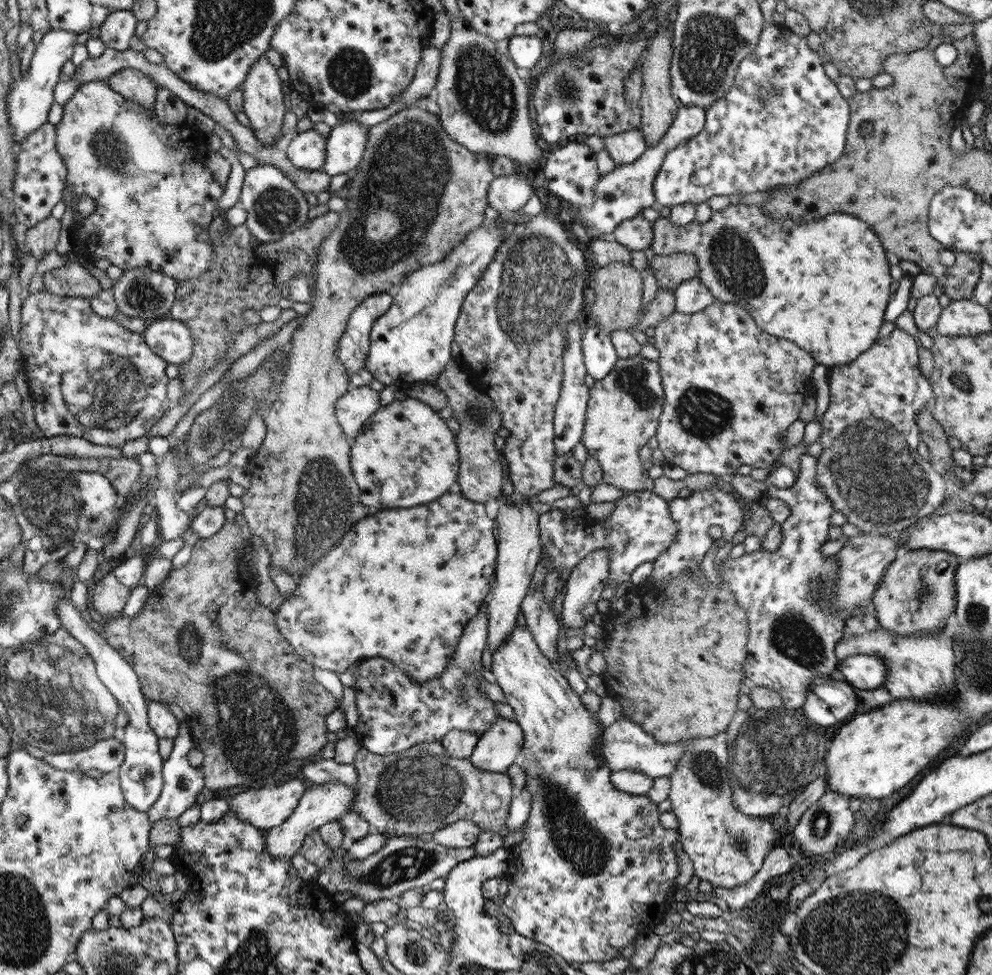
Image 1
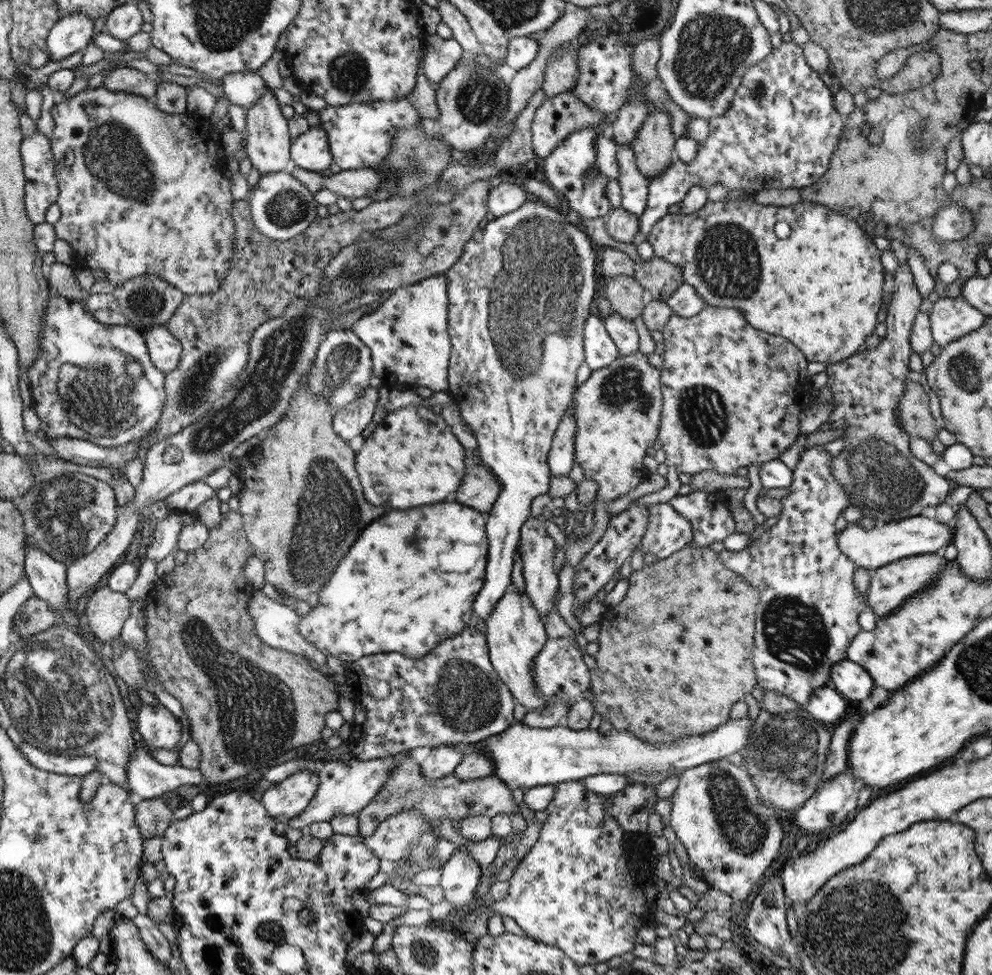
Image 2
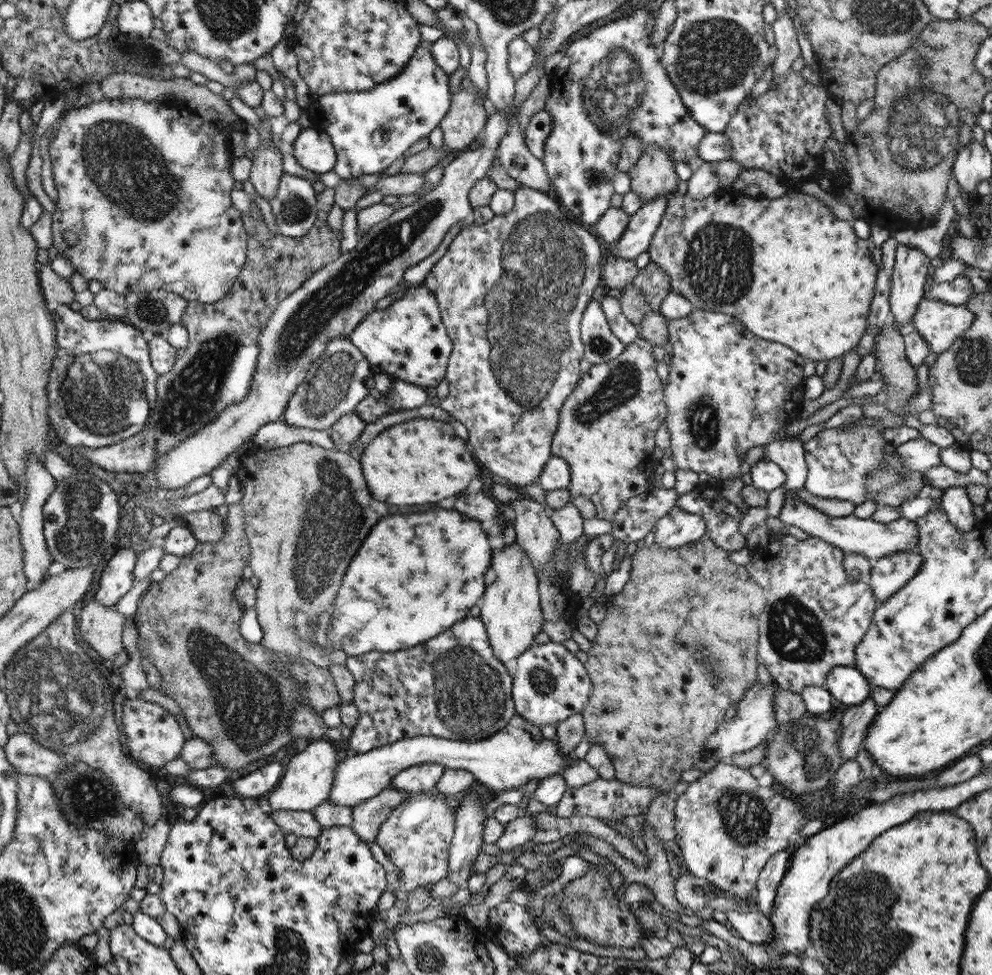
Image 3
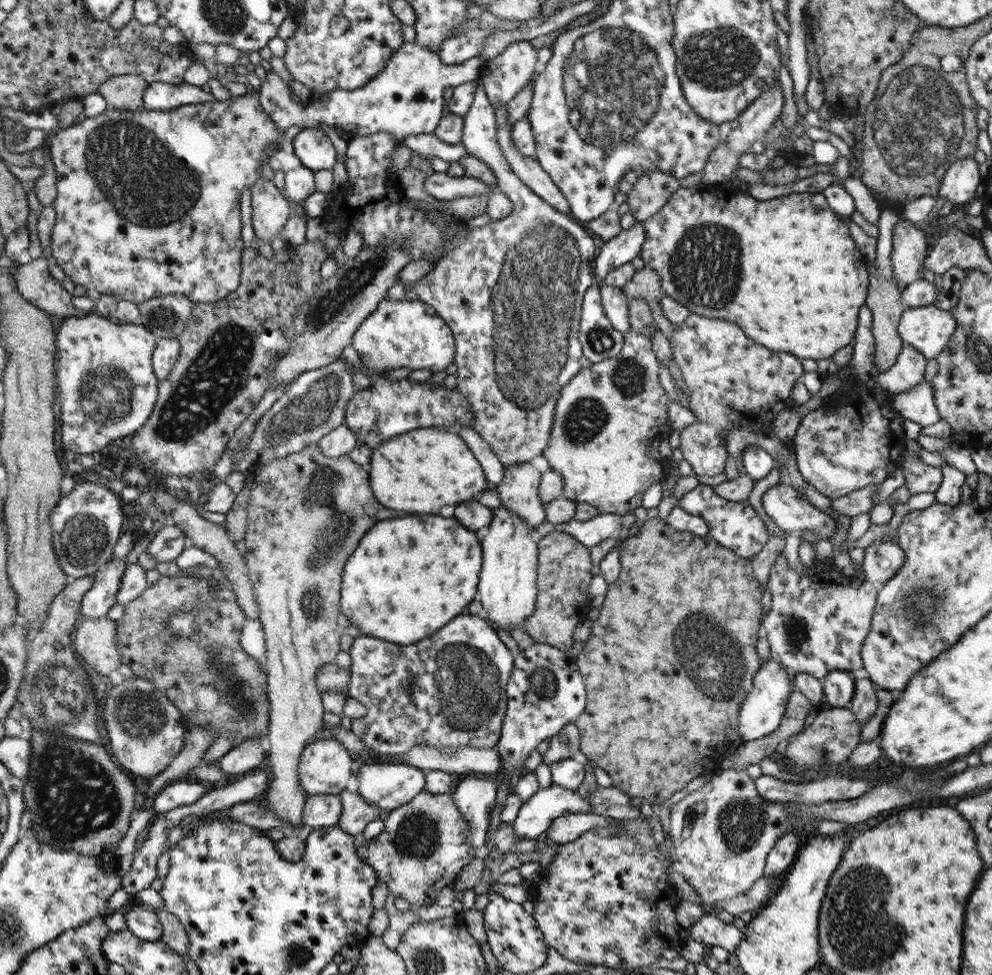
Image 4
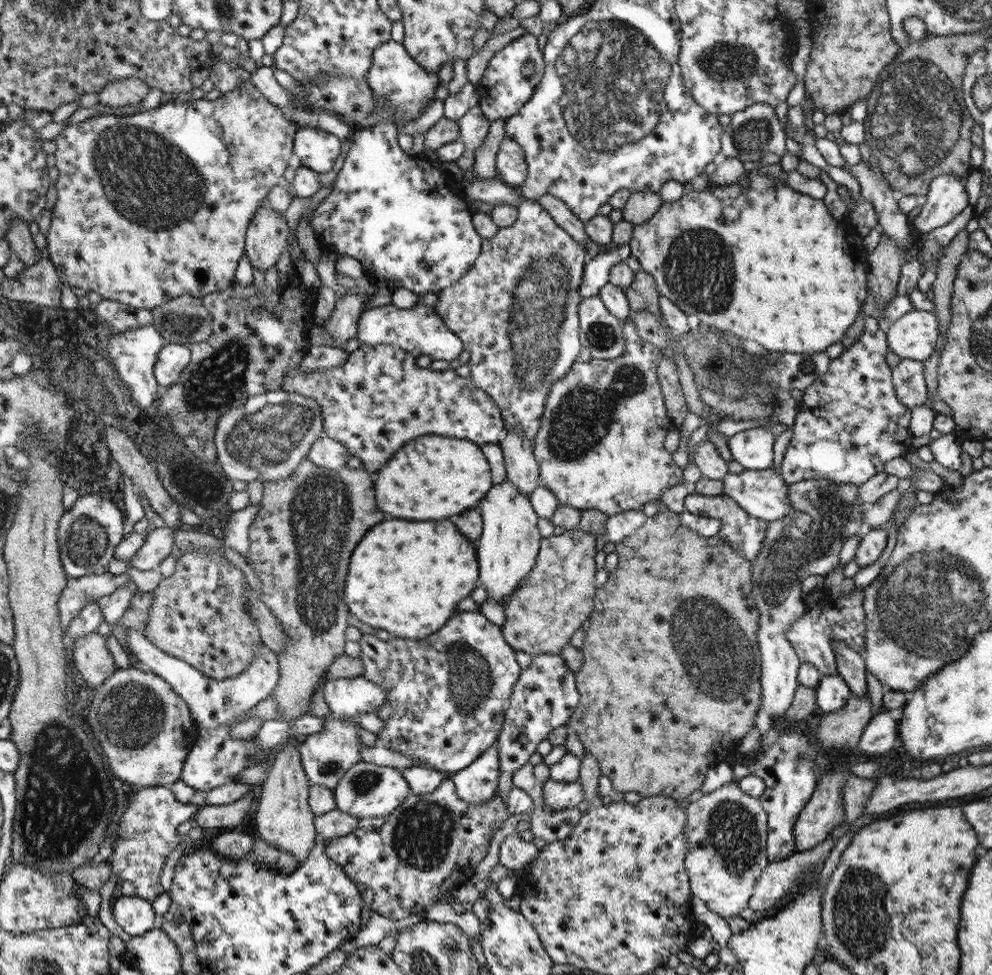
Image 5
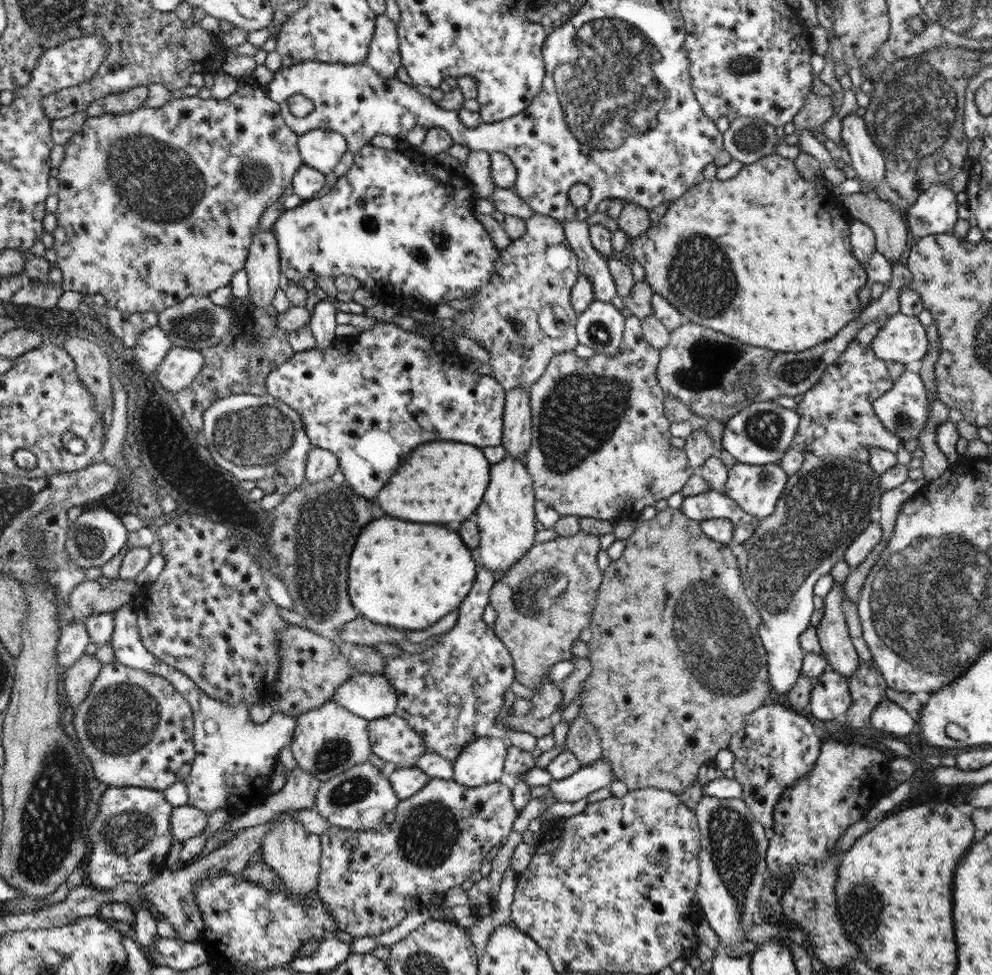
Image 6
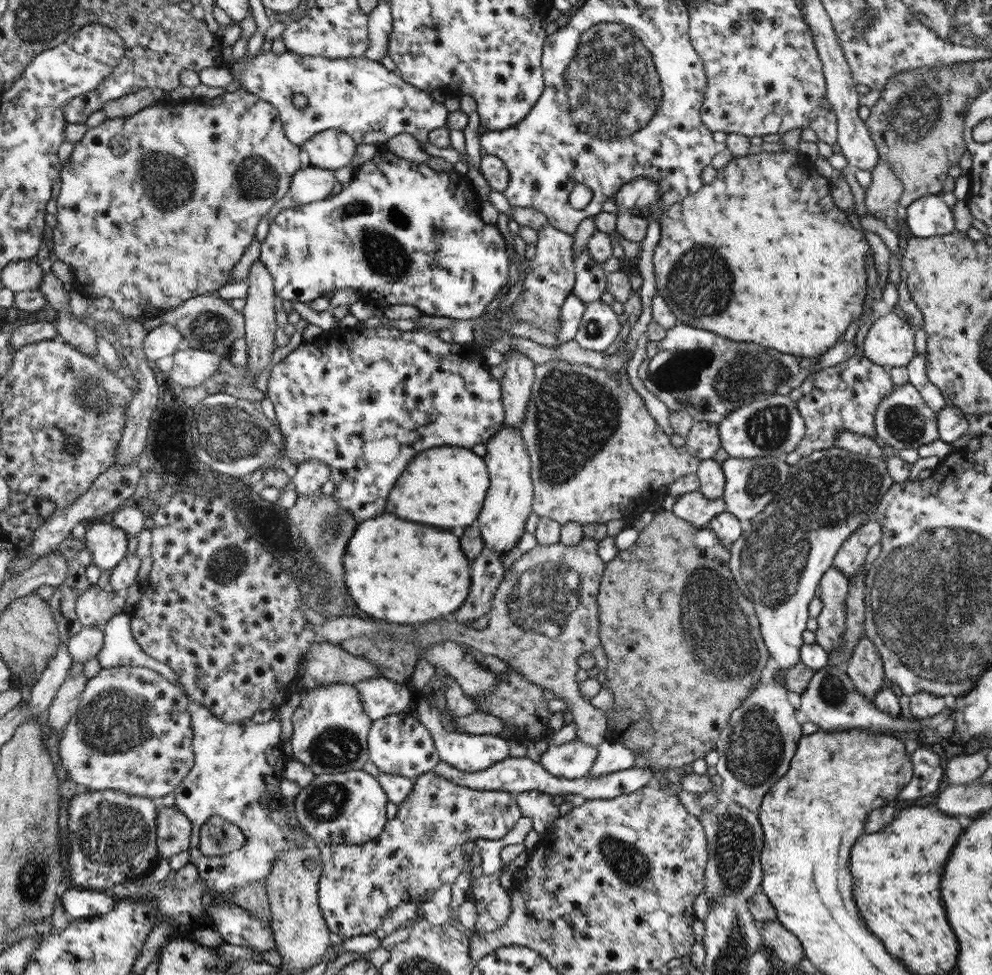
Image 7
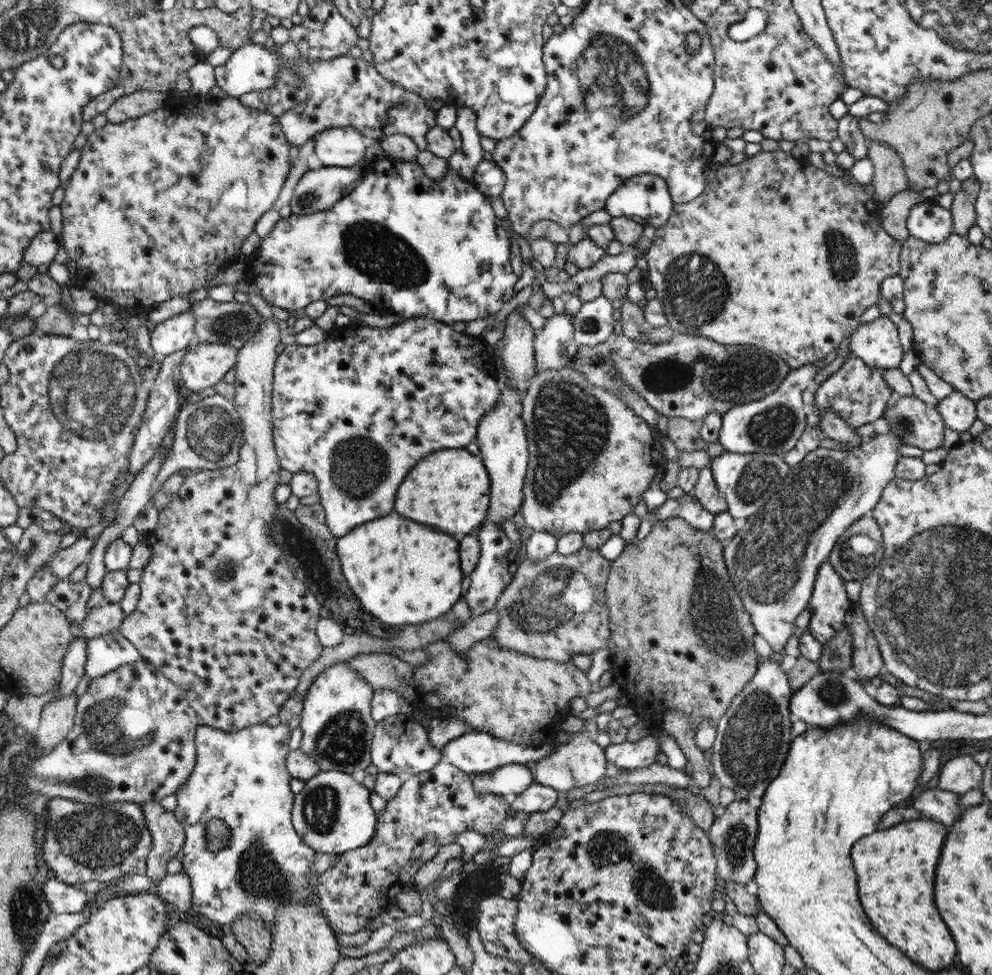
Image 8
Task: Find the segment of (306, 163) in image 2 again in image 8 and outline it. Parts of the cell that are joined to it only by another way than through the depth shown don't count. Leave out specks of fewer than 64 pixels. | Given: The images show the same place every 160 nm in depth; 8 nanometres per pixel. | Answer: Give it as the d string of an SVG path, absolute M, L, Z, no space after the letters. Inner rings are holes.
M354 127L327 128L315 139L314 153L324 167L350 168L366 154L364 136Z

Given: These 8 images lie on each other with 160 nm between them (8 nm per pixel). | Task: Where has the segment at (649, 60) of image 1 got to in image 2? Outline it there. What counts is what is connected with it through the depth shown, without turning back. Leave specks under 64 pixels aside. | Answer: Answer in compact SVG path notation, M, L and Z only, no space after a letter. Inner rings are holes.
M655 110L643 122L631 144L640 174L651 180L668 170L675 160L675 134L665 110Z

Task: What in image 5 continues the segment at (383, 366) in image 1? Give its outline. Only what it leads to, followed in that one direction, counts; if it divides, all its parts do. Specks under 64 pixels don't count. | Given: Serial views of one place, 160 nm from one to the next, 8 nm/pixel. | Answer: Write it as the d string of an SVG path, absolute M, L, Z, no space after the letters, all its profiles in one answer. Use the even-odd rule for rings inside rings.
M392 303L368 309L362 314L357 330L357 339L367 345L394 345L412 354L414 358L430 356L432 362L446 360L452 362L463 351L461 341L432 306L417 304L410 309L400 309Z

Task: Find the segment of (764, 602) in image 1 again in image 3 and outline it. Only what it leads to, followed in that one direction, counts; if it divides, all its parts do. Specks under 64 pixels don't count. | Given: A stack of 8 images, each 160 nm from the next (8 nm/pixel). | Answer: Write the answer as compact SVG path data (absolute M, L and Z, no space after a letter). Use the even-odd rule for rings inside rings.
M848 426L848 428L828 428L819 432L812 444L805 445L807 479L804 488L814 496L854 502L857 506L867 502L867 475L879 470L885 458L885 449L891 447L891 444L882 438L881 429L879 426ZM773 534L769 543L766 546L758 547L753 550L753 557L751 562L745 567L747 568L748 574L765 590L767 594L767 601L765 609L759 616L758 621L758 632L759 640L757 646L757 656L760 659L758 662L765 664L773 678L775 688L784 689L793 693L801 693L802 689L807 686L824 686L826 682L826 677L828 673L835 666L856 666L855 650L858 643L862 641L864 635L866 635L867 630L870 628L872 623L872 617L876 607L878 605L878 600L873 594L870 593L870 589L865 583L853 583L848 580L846 576L843 560L845 557L845 552L832 546L828 542L824 542L821 538L817 536L812 536L808 534L808 539L797 539L792 535L783 534Z

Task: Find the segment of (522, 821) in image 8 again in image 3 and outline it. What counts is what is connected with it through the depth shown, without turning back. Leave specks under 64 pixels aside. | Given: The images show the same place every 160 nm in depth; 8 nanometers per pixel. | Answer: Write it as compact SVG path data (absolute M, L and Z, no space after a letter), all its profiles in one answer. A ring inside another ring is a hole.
M420 792L402 801L381 825L375 844L402 873L402 889L406 892L420 886L429 888L448 875L448 847L455 832L454 809L442 795Z

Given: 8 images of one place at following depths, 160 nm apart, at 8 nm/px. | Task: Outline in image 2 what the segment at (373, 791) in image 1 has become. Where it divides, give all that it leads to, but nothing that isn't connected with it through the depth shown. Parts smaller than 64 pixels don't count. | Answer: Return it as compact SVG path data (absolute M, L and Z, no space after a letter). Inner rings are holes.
M409 756L401 762L390 775L380 792L365 806L357 817L359 820L359 832L362 838L374 835L375 830L382 821L398 813L419 810L427 821L438 823L444 818L488 817L506 813L513 816L514 812L520 812L514 803L508 785L496 775L478 778L476 780L460 780L453 774L447 774L444 778L425 778L421 774L418 762Z

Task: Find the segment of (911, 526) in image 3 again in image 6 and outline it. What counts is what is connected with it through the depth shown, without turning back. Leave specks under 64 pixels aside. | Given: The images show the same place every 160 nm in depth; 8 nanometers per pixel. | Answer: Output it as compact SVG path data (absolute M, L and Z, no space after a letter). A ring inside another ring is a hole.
M737 462L728 471L722 493L746 514L761 519L774 512L788 479L786 471L776 463L747 465Z

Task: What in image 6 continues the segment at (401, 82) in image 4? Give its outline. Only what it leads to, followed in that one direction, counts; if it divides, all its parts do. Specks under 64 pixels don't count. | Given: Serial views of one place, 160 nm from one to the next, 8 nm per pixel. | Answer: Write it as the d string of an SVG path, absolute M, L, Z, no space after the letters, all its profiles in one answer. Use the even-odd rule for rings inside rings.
M379 16L369 50L369 60L366 62L386 78L396 77L396 70L401 66L400 36L396 28L397 24L388 16Z

